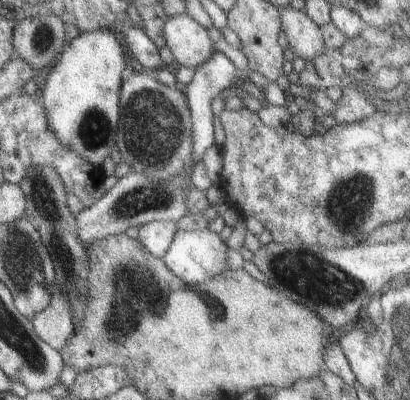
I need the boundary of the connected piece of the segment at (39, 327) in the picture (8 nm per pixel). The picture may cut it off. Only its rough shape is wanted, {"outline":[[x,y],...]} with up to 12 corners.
{"outline":[[50,288],[50,302],[31,319],[54,350],[71,335],[68,297]]}

